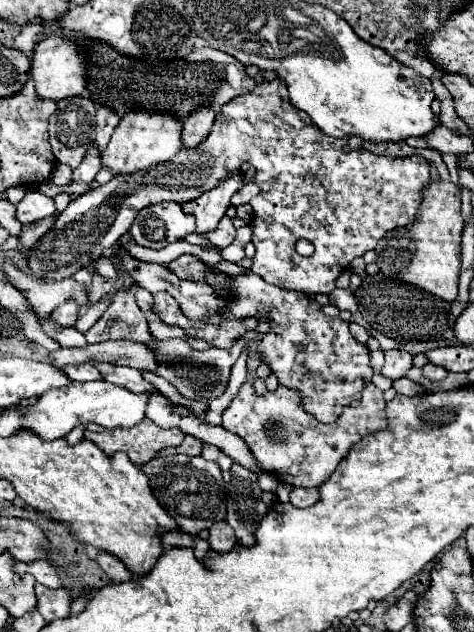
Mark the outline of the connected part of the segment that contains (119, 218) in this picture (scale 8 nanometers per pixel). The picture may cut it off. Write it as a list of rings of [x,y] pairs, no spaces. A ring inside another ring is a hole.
[[[282,79],[270,83],[260,83],[252,93],[240,95],[218,109],[214,127],[206,141],[196,149],[182,149],[174,159],[150,167],[148,171],[138,171],[134,175],[116,175],[110,183],[100,185],[76,199],[58,213],[50,231],[44,233],[40,243],[28,251],[28,269],[32,275],[44,275],[44,279],[68,279],[74,277],[80,269],[92,267],[96,259],[104,255],[118,239],[130,229],[136,213],[152,203],[176,201],[186,203],[198,195],[210,191],[226,175],[240,171],[242,163],[250,161],[256,167],[254,181],[260,187],[256,200],[249,204],[253,207],[252,243],[256,245],[256,255],[252,271],[264,281],[294,289],[302,293],[332,293],[336,277],[350,265],[354,257],[362,257],[366,251],[376,247],[376,241],[388,231],[404,227],[416,219],[420,213],[422,191],[430,183],[430,163],[420,155],[410,157],[382,157],[360,147],[350,149],[346,137],[330,137],[320,131],[304,111],[296,109],[288,101],[288,91]],[[298,239],[308,239],[316,251],[312,257],[302,257],[296,253],[294,245]]]

